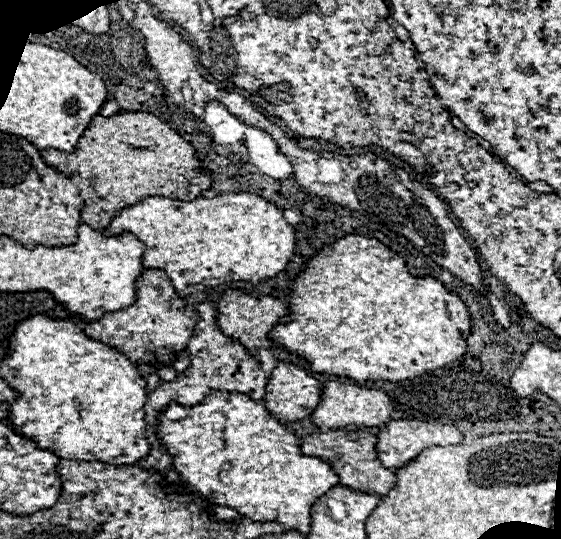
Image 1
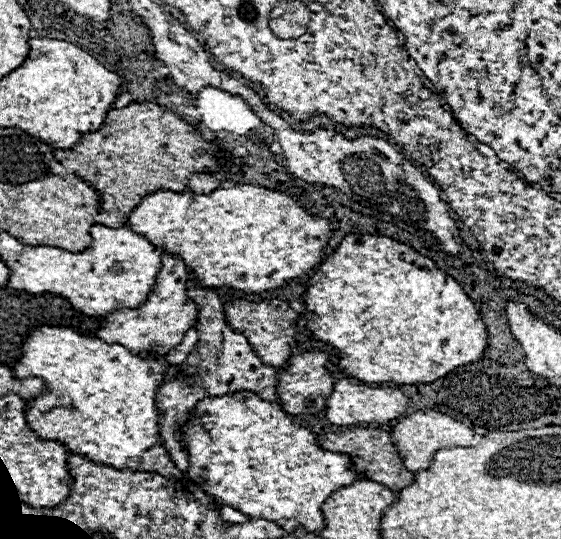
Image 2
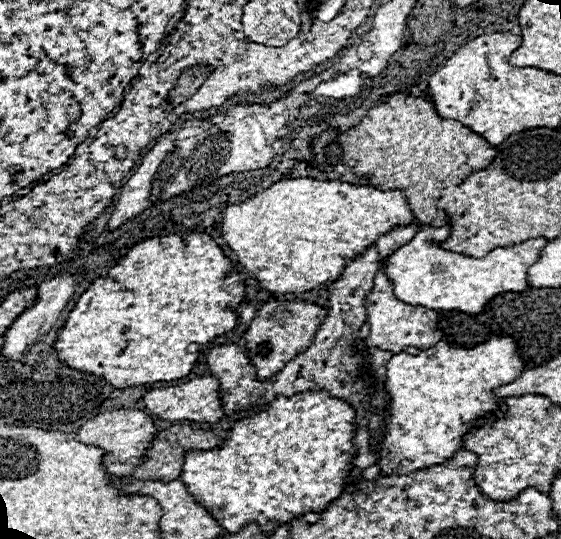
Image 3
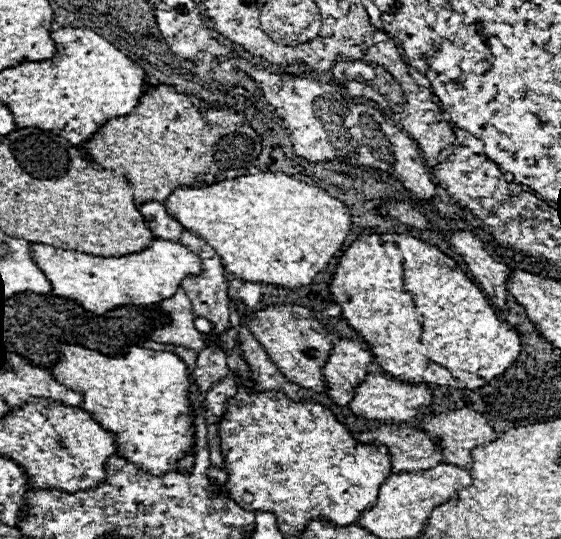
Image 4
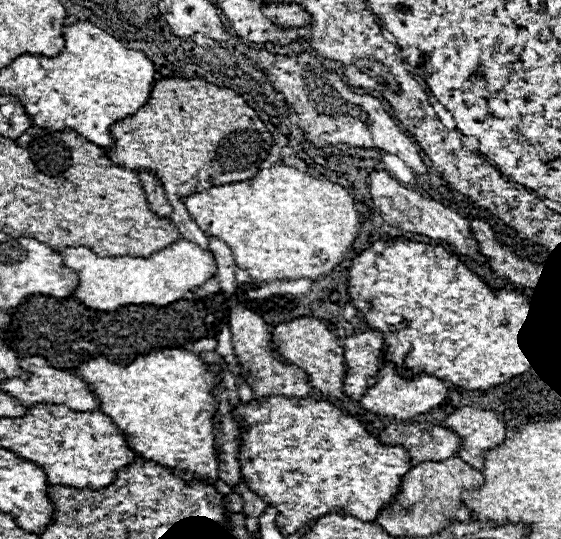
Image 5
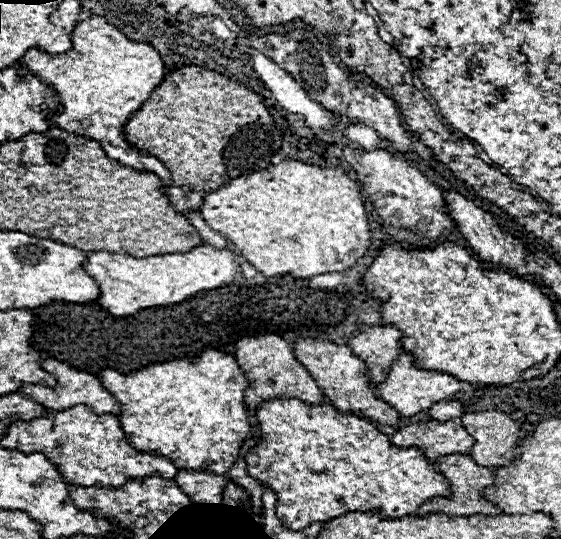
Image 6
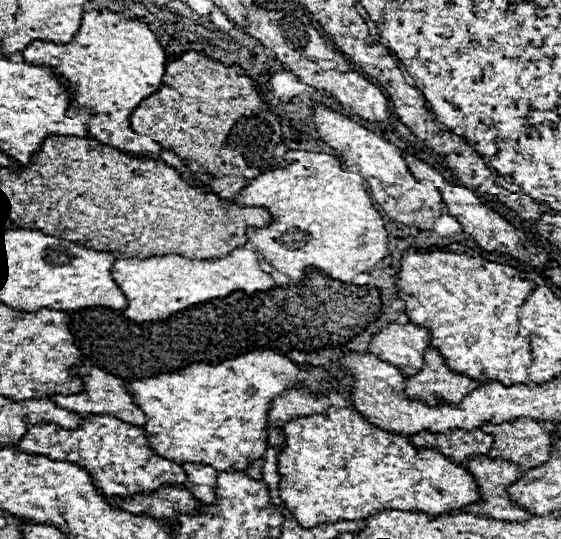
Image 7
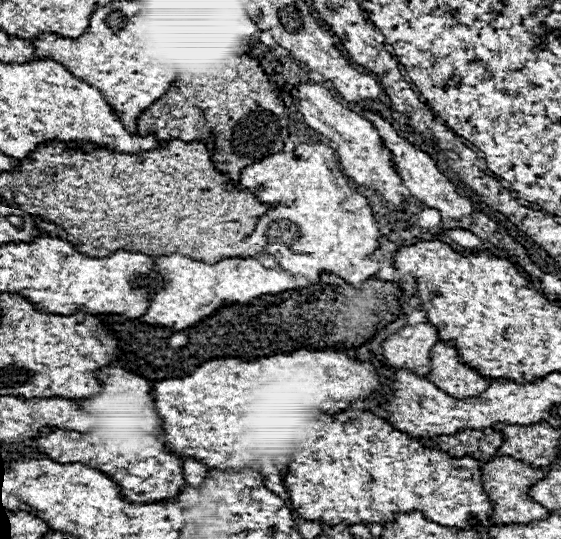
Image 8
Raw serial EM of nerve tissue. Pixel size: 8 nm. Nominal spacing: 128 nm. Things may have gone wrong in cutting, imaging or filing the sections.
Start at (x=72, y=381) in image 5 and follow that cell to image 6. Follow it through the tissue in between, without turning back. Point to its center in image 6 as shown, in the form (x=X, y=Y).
(x=73, y=388)

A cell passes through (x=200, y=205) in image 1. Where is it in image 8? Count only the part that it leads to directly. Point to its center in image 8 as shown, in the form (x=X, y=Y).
(x=316, y=220)

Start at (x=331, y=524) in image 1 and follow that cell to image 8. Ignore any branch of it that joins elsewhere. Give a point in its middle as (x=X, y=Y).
(x=507, y=481)

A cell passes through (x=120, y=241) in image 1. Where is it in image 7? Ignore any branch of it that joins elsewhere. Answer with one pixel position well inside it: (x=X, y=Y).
(x=159, y=286)

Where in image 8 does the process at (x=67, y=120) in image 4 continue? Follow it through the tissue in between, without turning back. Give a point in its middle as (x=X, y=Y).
(x=131, y=58)

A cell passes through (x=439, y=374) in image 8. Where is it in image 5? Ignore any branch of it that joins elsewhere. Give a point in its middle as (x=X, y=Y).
(x=394, y=397)

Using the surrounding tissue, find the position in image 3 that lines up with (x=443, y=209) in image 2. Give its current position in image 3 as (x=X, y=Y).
(x=117, y=209)

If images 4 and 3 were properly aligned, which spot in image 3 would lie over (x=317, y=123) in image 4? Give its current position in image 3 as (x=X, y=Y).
(x=243, y=123)

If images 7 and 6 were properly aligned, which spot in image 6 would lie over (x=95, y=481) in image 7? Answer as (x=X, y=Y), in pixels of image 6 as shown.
(x=85, y=479)

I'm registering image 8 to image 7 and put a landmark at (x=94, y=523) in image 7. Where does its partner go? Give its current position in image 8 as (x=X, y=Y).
(x=95, y=524)

